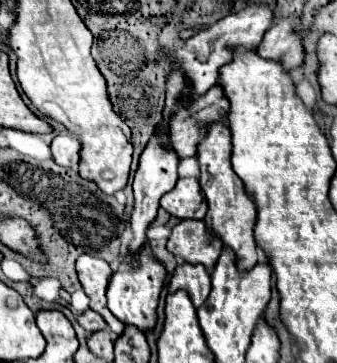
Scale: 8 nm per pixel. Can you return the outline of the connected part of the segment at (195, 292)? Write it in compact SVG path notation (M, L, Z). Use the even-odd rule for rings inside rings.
M183 263L175 269L169 281L169 289L185 289L193 301L193 305L199 309L211 291L211 279L203 265L189 265Z

